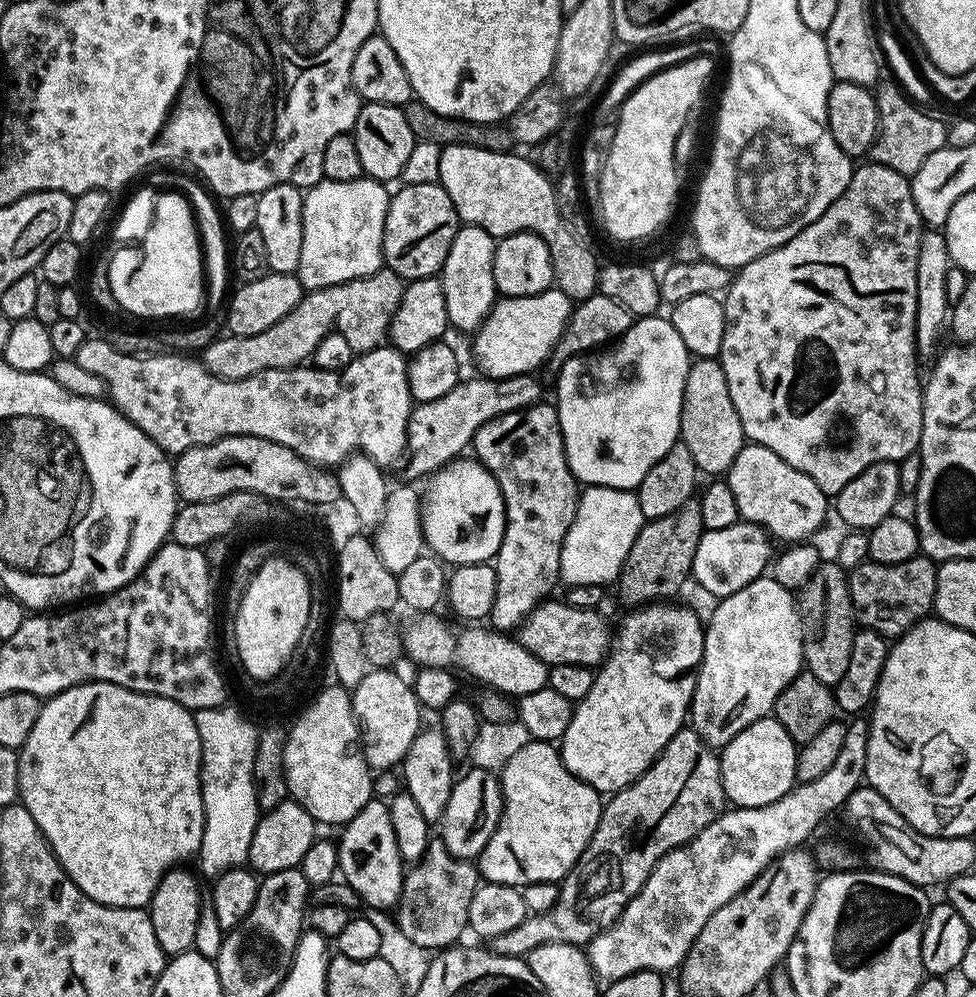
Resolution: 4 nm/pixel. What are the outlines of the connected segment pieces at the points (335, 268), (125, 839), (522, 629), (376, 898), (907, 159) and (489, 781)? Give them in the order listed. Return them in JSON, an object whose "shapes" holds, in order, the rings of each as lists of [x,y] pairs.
{"shapes":[[[[361,178],[354,182],[334,182],[333,180],[323,179],[319,184],[315,184],[314,187],[304,192],[304,209],[302,210],[302,258],[298,262],[295,275],[299,276],[300,284],[305,290],[329,288],[335,284],[357,280],[363,276],[373,276],[382,267],[384,264],[384,223],[386,222],[388,202],[390,199],[390,192],[387,192],[384,188],[387,187],[381,181],[371,178]]],[[[94,682],[79,684],[43,701],[38,722],[30,730],[30,738],[18,749],[19,803],[34,818],[49,848],[66,870],[66,874],[90,898],[111,908],[144,908],[151,901],[154,890],[171,866],[184,862],[187,856],[195,857],[200,851],[204,833],[204,803],[200,793],[200,739],[195,715],[167,696],[147,696],[117,684]]],[[[565,602],[539,604],[518,629],[518,639],[543,664],[580,664],[595,669],[604,663],[614,640],[608,624],[591,608],[575,608]]],[[[373,798],[354,818],[343,825],[344,832],[338,839],[340,850],[339,875],[345,884],[352,887],[359,899],[372,908],[397,907],[400,888],[404,885],[405,865],[400,858],[398,842],[394,838],[394,826],[390,822],[390,810],[385,801]]],[[[877,79],[874,85],[874,95],[880,115],[880,130],[876,134],[876,141],[872,143],[870,160],[871,163],[881,164],[911,178],[915,172],[922,170],[922,162],[926,162],[930,154],[946,147],[949,125],[943,124],[938,117],[923,112],[895,79],[884,79]]],[[[475,766],[469,769],[461,780],[459,777],[452,785],[446,810],[438,821],[438,836],[444,841],[450,854],[454,854],[460,860],[475,861],[484,851],[486,842],[490,842],[500,821],[500,815],[504,813],[504,791],[500,788],[497,773]]]]}

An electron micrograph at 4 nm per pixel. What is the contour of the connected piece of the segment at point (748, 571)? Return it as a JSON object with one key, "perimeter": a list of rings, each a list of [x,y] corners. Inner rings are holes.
{"perimeter":[[[737,522],[734,526],[726,526],[726,530],[707,530],[701,536],[694,554],[691,579],[696,579],[715,598],[734,594],[765,575],[770,564],[768,543],[768,534],[758,524]]]}

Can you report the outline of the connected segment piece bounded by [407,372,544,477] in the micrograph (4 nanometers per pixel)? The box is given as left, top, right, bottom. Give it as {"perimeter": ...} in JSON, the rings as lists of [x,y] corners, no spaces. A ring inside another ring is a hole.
{"perimeter":[[[523,372],[517,376],[507,376],[501,380],[479,378],[480,380],[461,379],[460,383],[442,398],[434,402],[417,403],[408,422],[408,472],[412,476],[435,474],[446,464],[452,463],[461,455],[464,447],[476,439],[476,432],[486,422],[502,414],[521,412],[524,408],[541,403],[544,388],[540,385],[539,375]]]}

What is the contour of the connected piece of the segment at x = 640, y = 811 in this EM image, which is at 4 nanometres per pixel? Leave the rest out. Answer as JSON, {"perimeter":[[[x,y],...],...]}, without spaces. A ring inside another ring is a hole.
{"perimeter":[[[685,726],[674,733],[667,746],[660,751],[660,756],[633,784],[627,784],[620,792],[611,793],[609,800],[612,801],[603,805],[600,821],[586,850],[559,885],[560,893],[550,911],[529,914],[521,924],[514,926],[514,930],[506,930],[506,934],[491,937],[491,947],[500,957],[524,958],[530,950],[543,944],[584,946],[597,933],[610,927],[620,916],[620,911],[642,890],[655,870],[656,863],[667,852],[673,852],[675,848],[681,848],[693,840],[711,820],[725,811],[726,797],[720,777],[720,757],[696,733],[695,728]]]}

